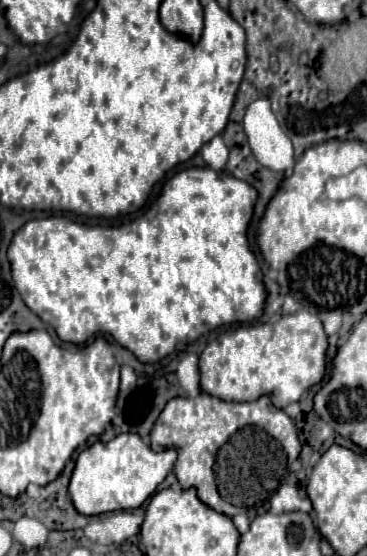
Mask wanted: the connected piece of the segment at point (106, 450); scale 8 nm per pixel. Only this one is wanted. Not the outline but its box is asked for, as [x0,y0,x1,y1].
[69,433,175,515]

